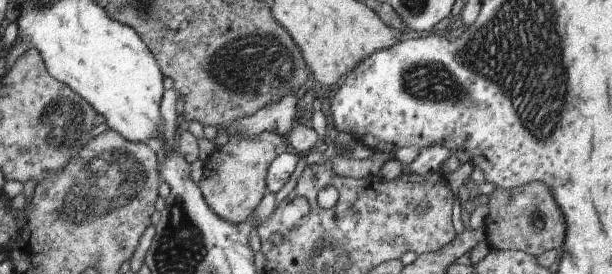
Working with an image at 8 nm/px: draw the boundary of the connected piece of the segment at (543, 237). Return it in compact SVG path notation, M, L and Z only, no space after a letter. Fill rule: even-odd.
M530 182L508 190L496 188L483 199L489 209L484 223L485 237L492 249L514 250L536 257L550 249L562 247L564 241L562 213L554 207L549 187L542 182ZM548 209L552 209L552 217L556 217L558 221L548 219Z

